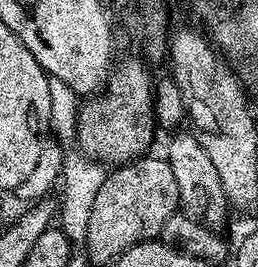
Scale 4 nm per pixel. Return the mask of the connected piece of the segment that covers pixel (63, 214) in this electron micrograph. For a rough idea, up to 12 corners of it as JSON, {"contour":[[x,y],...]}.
{"contour":[[50,76],[49,123],[62,152],[58,225],[85,244],[107,168],[78,146],[78,96]]}

